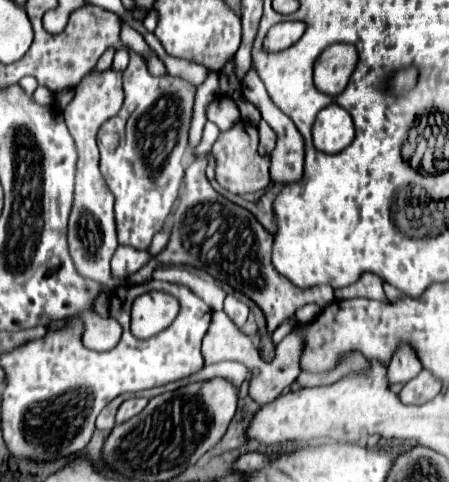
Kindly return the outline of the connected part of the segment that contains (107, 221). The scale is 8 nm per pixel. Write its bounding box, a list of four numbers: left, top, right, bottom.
[64,70,126,290]

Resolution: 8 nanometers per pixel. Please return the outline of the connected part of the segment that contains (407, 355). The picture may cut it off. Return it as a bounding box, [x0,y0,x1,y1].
[388,342,422,384]

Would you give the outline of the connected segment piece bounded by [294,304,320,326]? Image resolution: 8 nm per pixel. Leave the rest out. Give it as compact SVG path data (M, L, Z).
M307 304L299 308L294 316L296 316L299 322L302 322L302 326L306 326L306 324L308 324L306 321L313 320L318 312L320 312L320 308L316 308L316 304Z

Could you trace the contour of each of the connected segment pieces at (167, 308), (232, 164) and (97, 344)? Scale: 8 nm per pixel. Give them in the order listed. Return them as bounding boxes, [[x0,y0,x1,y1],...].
[[132,292,180,338],[212,120,270,194],[80,312,122,350]]

